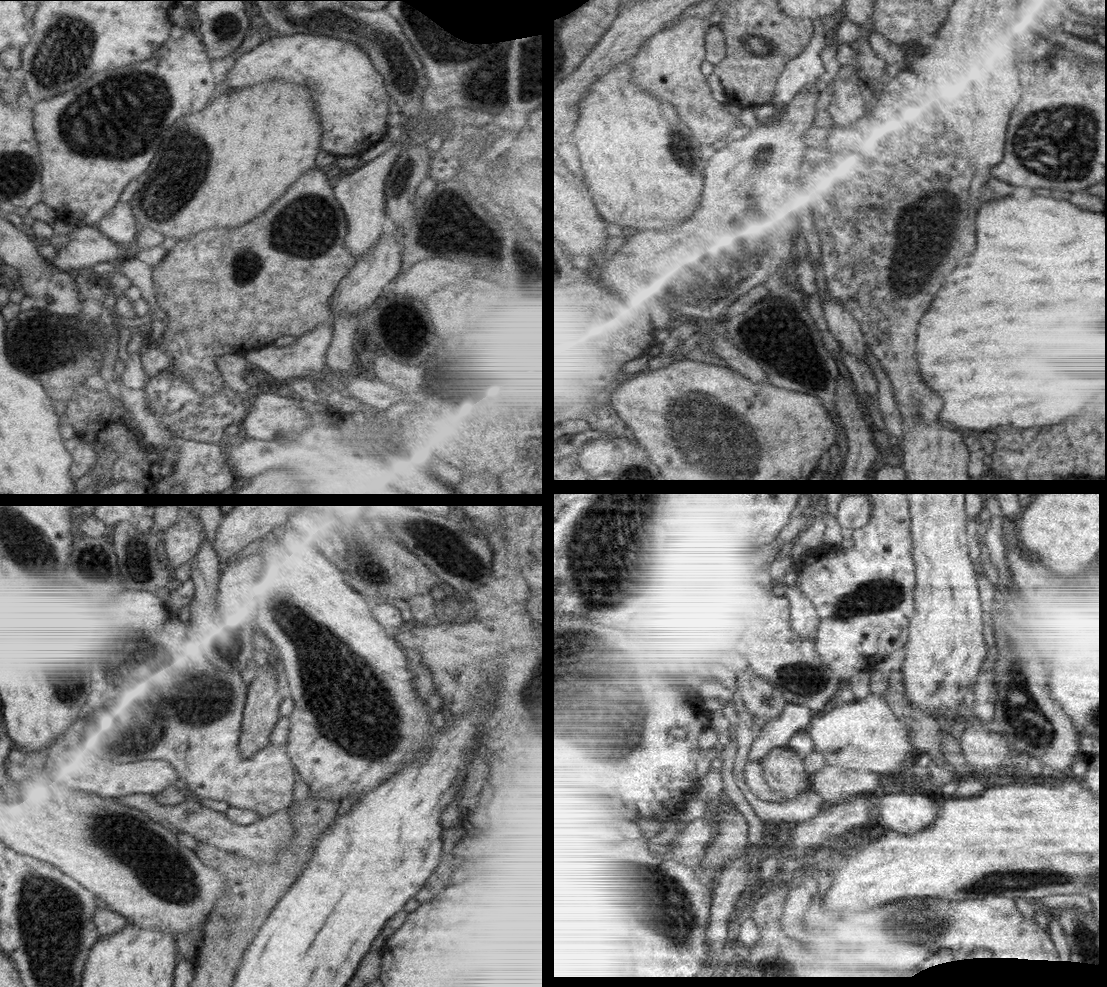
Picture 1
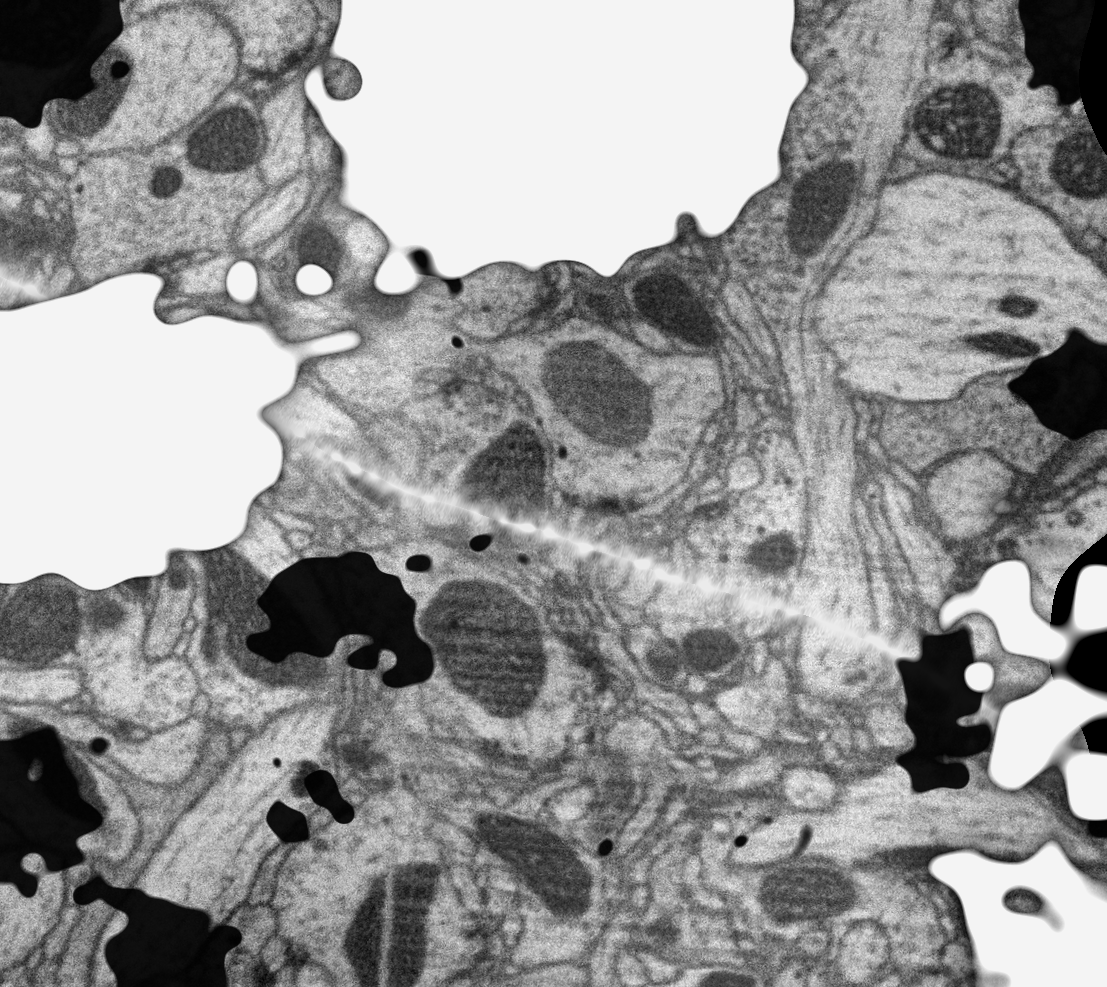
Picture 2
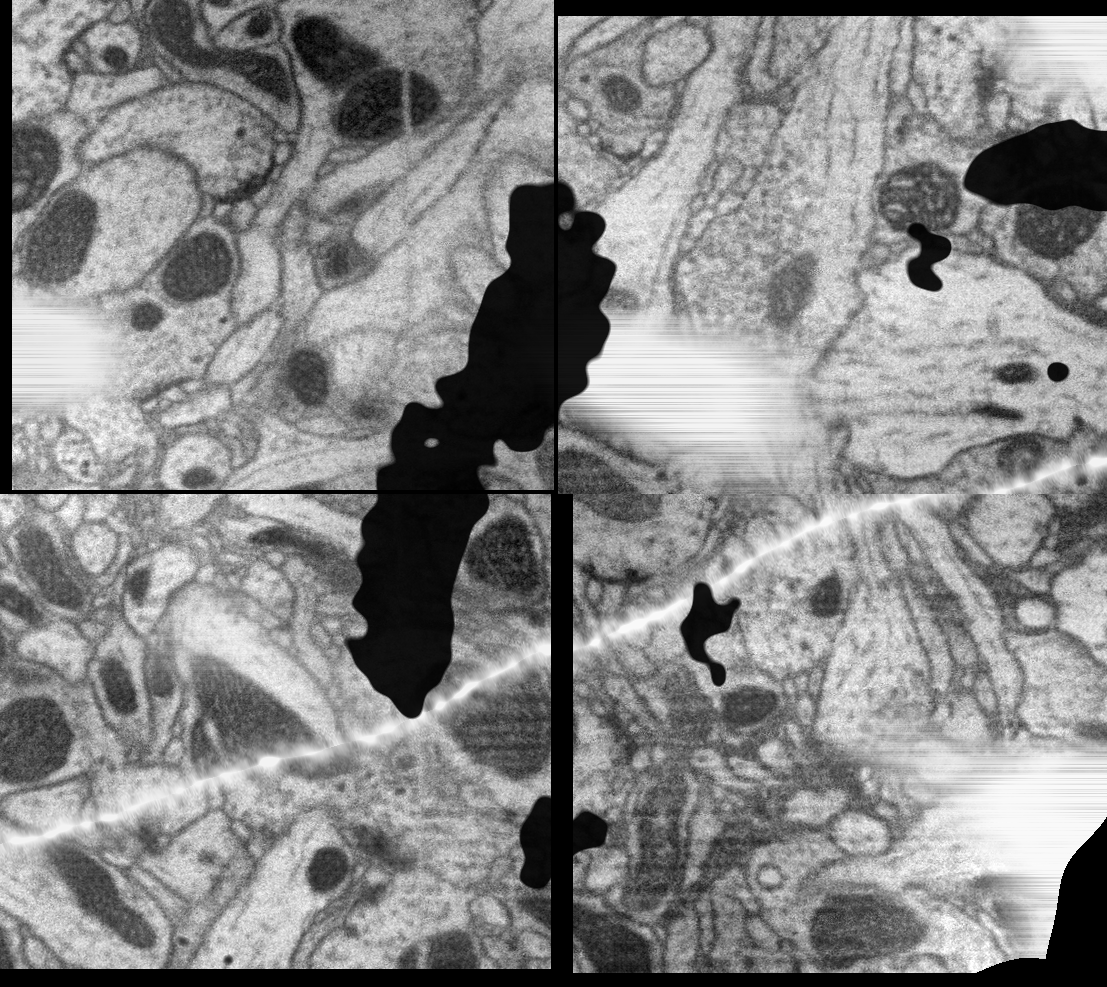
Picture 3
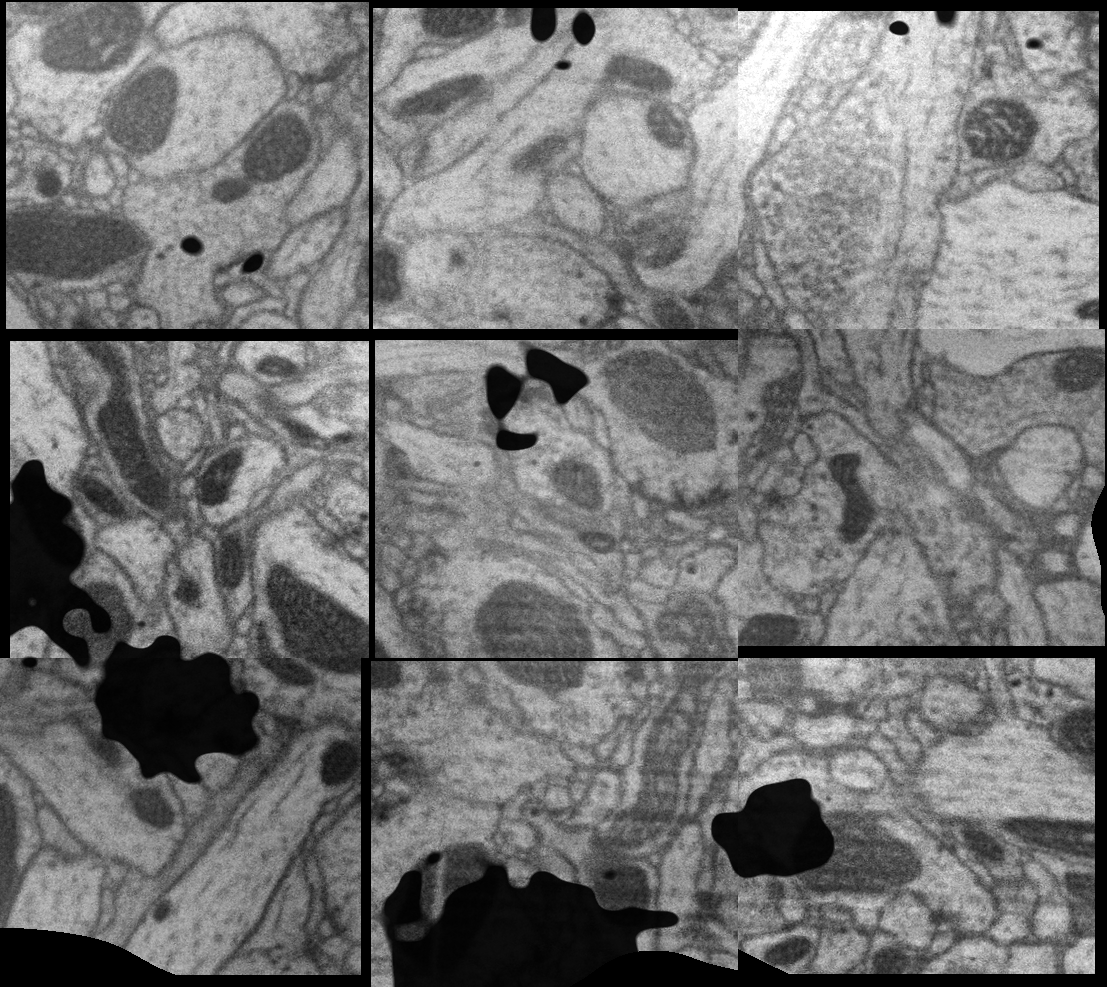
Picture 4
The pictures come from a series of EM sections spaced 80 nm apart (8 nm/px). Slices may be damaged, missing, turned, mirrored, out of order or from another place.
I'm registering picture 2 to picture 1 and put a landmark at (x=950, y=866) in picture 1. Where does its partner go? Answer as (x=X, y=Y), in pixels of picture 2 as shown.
(x=840, y=840)

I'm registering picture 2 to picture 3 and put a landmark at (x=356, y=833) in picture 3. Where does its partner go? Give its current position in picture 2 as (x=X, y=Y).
(x=336, y=749)

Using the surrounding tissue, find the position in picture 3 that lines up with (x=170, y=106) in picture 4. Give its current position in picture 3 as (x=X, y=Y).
(x=84, y=238)

